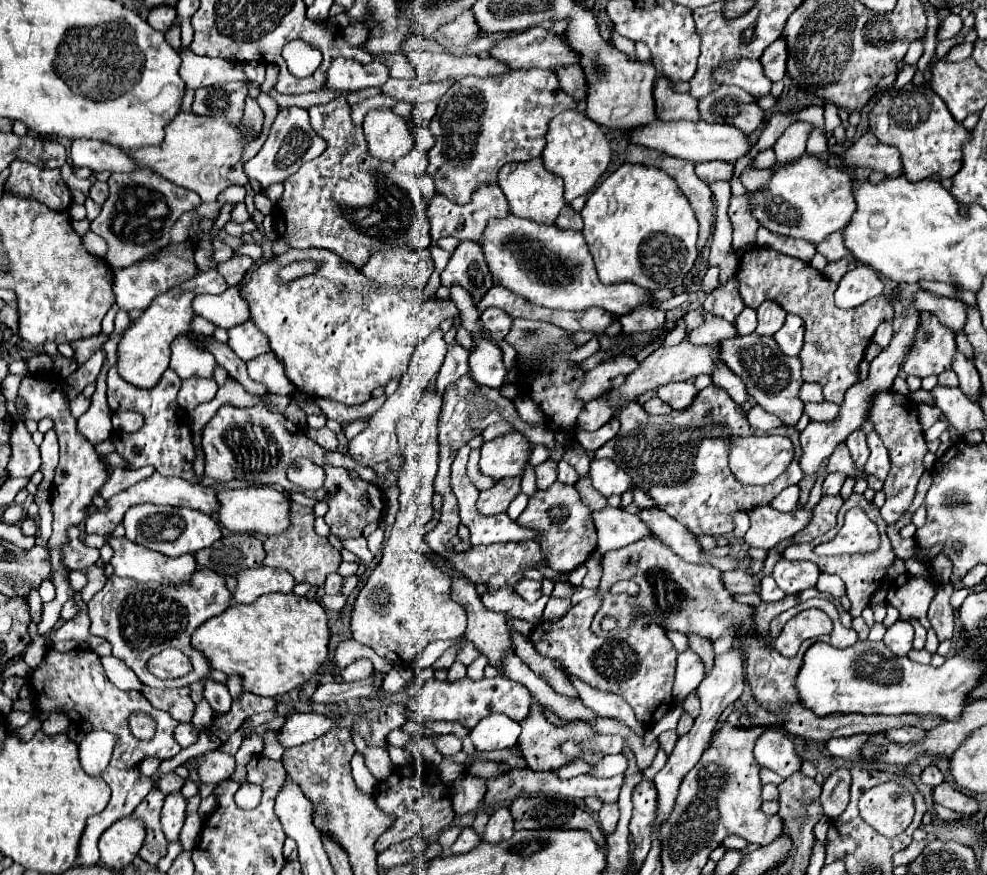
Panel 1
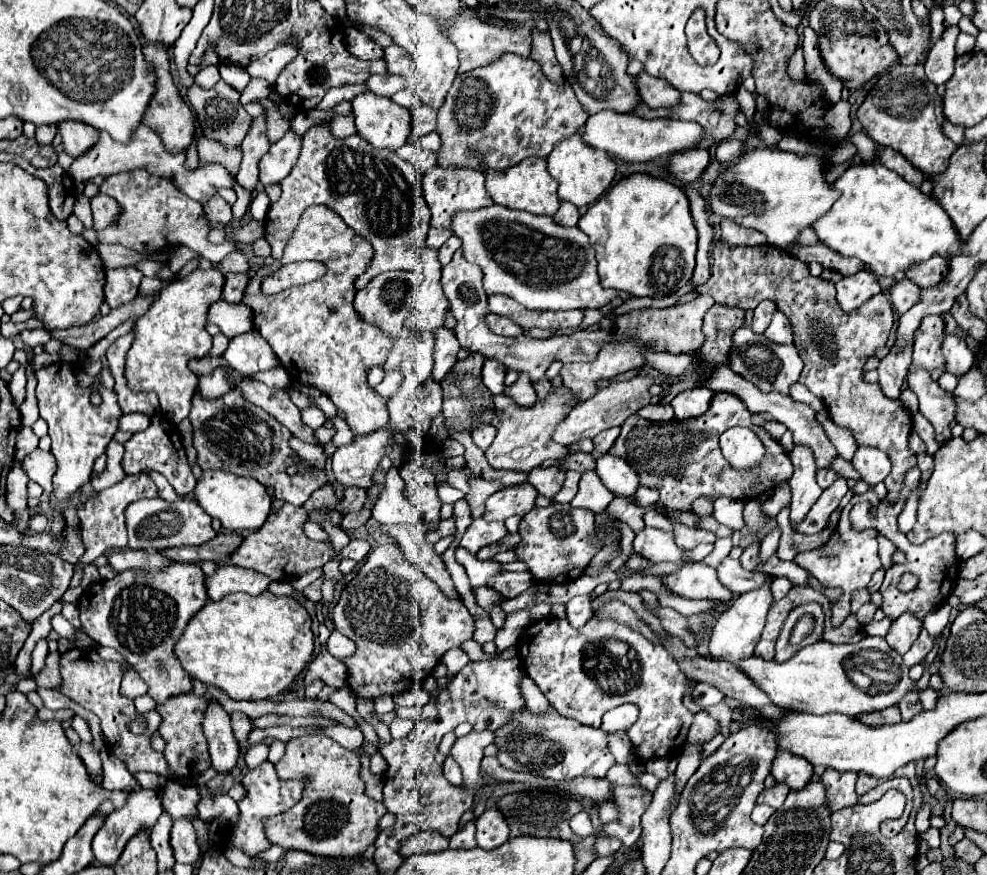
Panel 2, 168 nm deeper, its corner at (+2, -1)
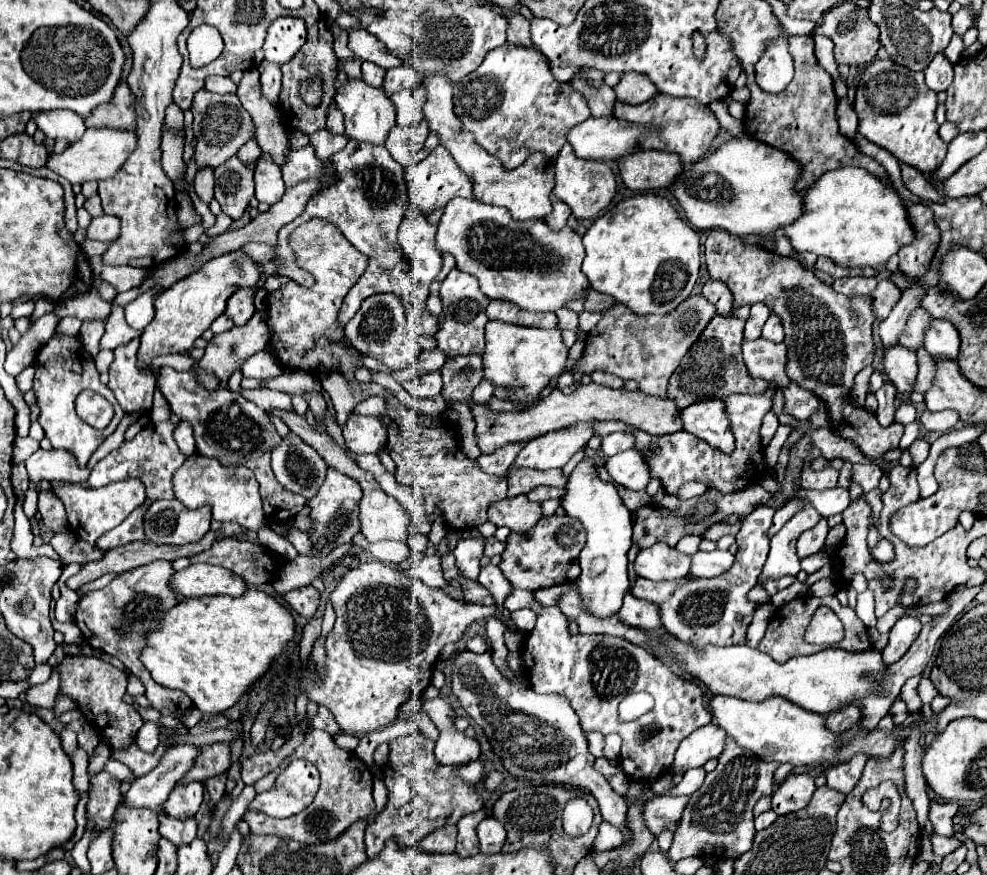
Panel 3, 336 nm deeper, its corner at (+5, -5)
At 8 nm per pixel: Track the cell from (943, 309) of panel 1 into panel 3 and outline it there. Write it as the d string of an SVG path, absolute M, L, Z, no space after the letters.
M880 280L876 290L870 294L870 298L872 298L872 310L874 310L876 318L884 320L890 314L892 306L900 300L900 296L902 296L902 292L896 290L896 286L892 286L892 282Z

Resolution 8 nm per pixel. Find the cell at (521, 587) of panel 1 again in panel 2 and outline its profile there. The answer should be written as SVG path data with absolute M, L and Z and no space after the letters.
M503 572L495 578L491 578L487 582L487 586L495 588L497 592L501 592L507 598L517 598L519 594L523 594L525 590L529 590L533 586L533 576L531 576L531 572Z

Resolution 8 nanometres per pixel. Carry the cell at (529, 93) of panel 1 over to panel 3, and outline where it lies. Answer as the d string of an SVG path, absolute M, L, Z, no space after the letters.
M508 42L506 46L498 46L496 50L488 52L488 58L484 58L484 62L472 74L454 84L454 112L460 116L464 128L476 136L476 142L496 156L508 170L520 166L528 154L534 152L556 156L566 144L568 130L590 116L586 98L572 86L554 80L548 58L540 50Z

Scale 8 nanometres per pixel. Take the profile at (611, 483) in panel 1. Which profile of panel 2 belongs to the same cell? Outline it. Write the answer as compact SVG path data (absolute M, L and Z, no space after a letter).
M613 454L599 456L595 472L607 486L607 490L611 490L615 496L633 496L639 486L639 478L631 470L631 466L627 466L623 458L615 458Z

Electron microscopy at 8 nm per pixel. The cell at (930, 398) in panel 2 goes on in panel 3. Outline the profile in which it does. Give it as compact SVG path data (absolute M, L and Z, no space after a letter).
M892 346L884 350L884 374L896 384L902 394L910 394L914 390L914 382L918 376L916 354L904 346Z

